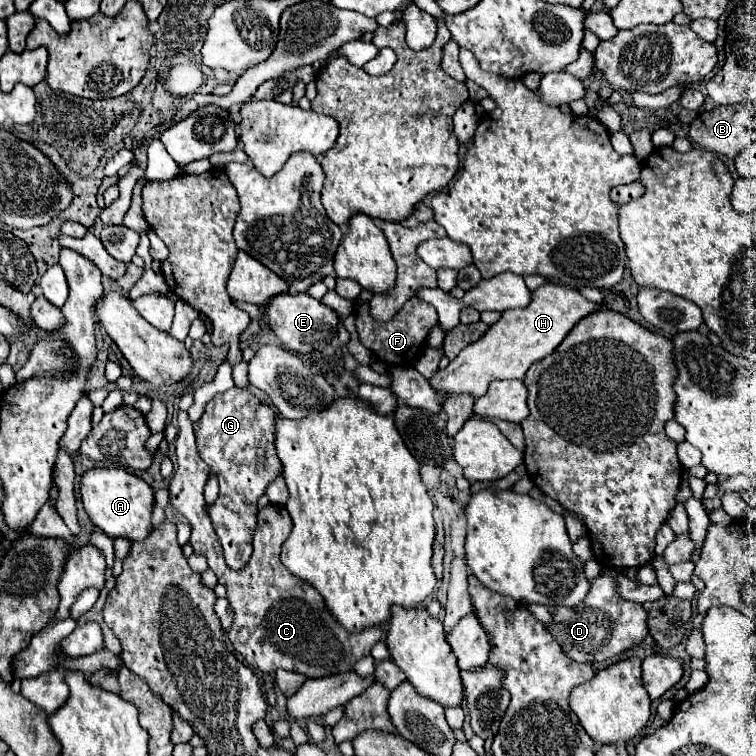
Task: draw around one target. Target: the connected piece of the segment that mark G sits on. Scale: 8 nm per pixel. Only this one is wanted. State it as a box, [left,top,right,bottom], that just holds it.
[193,387,281,571]

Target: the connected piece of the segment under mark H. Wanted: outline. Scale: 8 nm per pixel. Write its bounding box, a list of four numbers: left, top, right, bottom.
[431,283,605,397]

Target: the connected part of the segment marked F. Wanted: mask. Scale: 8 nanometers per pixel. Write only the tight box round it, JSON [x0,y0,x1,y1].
[355,297,437,365]

